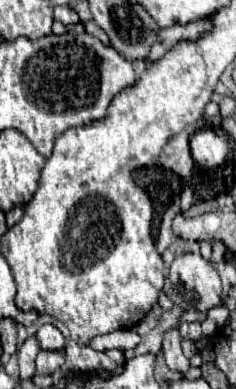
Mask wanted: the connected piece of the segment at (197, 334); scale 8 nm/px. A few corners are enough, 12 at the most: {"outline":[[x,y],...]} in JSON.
{"outline":[[181,323],[179,331],[183,339],[199,341],[201,323]]}

